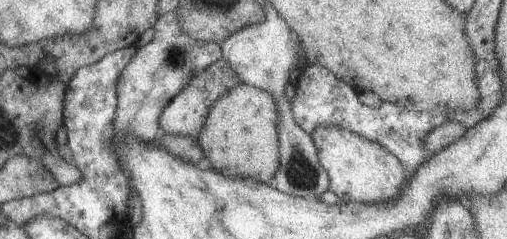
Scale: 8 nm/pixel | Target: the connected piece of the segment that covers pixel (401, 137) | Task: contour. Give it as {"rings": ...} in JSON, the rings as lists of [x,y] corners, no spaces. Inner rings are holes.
{"rings":[[[307,64],[298,69],[297,74],[295,93],[293,99],[289,99],[289,105],[291,105],[293,121],[305,133],[313,133],[313,129],[321,125],[335,125],[365,137],[367,141],[373,141],[381,145],[385,151],[392,153],[403,166],[407,178],[413,177],[419,163],[429,158],[423,148],[423,139],[433,129],[453,120],[456,112],[449,110],[447,106],[437,106],[423,112],[405,110],[389,102],[381,102],[379,107],[372,108],[358,101],[356,89],[343,80],[337,79],[333,73],[319,64]]]}

